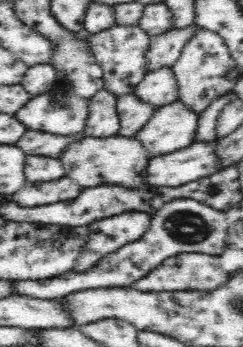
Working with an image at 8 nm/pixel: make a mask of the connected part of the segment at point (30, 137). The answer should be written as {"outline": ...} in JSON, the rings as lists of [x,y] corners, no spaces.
{"outline":[[[28,130],[20,140],[18,140],[18,148],[22,148],[26,154],[38,154],[38,156],[52,156],[58,158],[62,154],[62,150],[70,144],[84,138],[84,134],[78,136],[52,136],[52,134],[44,134],[44,132],[34,132]]]}

